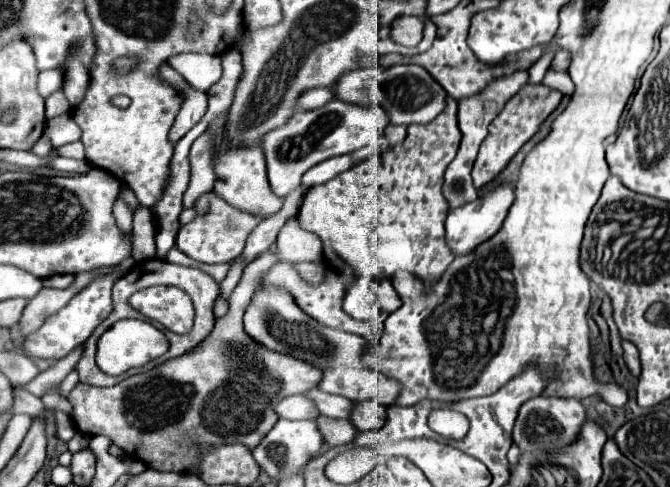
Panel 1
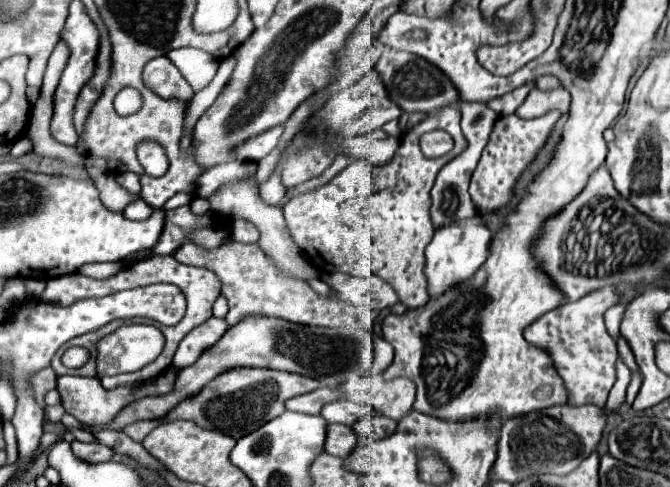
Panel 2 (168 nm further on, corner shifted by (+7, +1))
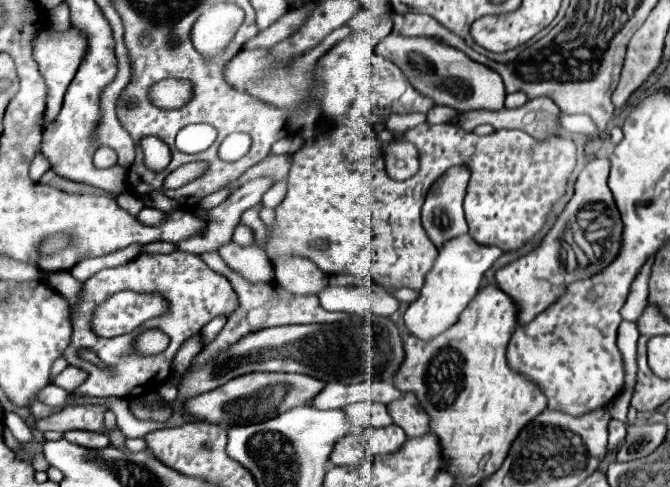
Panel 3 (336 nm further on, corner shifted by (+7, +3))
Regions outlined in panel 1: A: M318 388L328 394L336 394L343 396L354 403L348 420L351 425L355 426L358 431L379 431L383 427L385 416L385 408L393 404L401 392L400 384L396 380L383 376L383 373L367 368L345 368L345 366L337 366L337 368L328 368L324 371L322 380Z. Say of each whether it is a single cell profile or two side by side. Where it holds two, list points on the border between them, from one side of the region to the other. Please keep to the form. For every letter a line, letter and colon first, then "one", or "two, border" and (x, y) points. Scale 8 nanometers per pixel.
A: two, border (354, 403), (369, 398), (375, 399), (383, 405)

